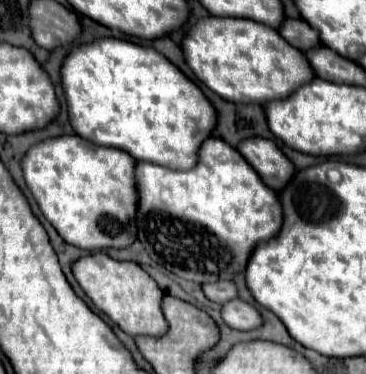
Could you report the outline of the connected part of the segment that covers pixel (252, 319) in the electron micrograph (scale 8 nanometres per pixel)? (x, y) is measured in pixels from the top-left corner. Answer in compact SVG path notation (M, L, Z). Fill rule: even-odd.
M234 299L234 301L224 303L222 305L222 317L230 327L240 329L240 331L258 329L264 323L258 309L252 307L250 303L242 301L242 299Z

